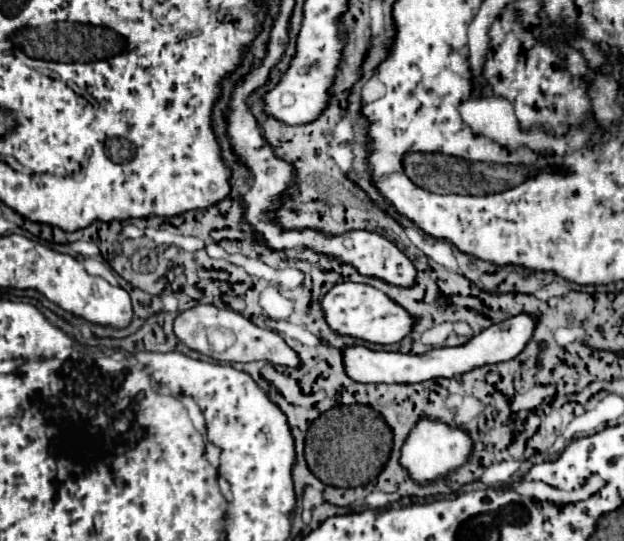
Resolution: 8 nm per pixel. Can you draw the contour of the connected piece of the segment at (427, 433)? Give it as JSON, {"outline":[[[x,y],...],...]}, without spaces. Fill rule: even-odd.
{"outline":[[[421,419],[415,429],[409,433],[405,447],[401,449],[401,465],[409,471],[411,479],[415,479],[417,483],[431,483],[443,475],[447,475],[449,471],[457,469],[459,465],[463,465],[469,457],[471,451],[471,439],[465,431],[449,427],[445,423],[439,421],[431,421],[431,419]]]}

